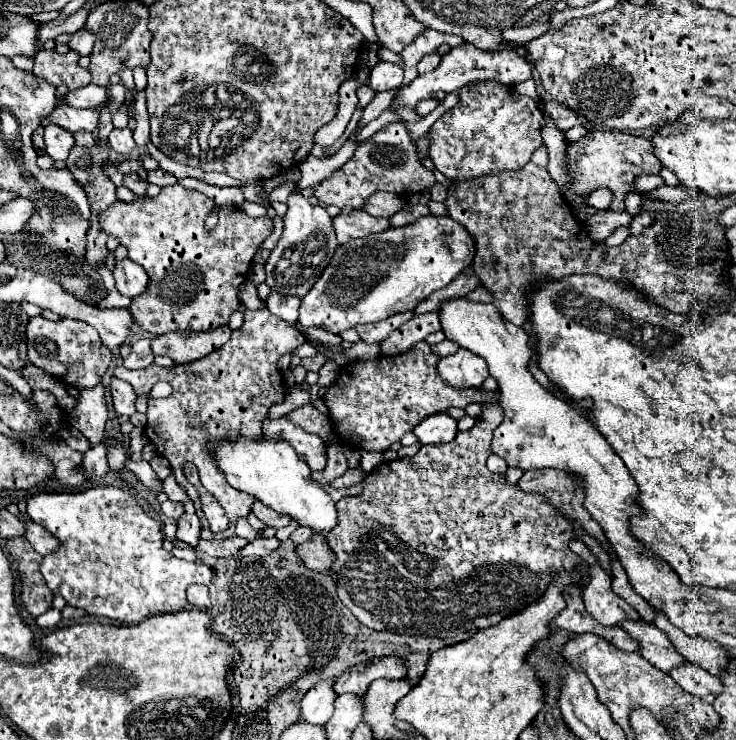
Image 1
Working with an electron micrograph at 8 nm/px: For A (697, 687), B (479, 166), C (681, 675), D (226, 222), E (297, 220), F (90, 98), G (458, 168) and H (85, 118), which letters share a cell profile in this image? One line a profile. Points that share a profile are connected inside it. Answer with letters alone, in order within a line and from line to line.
A C
B G
D
E
F
H

